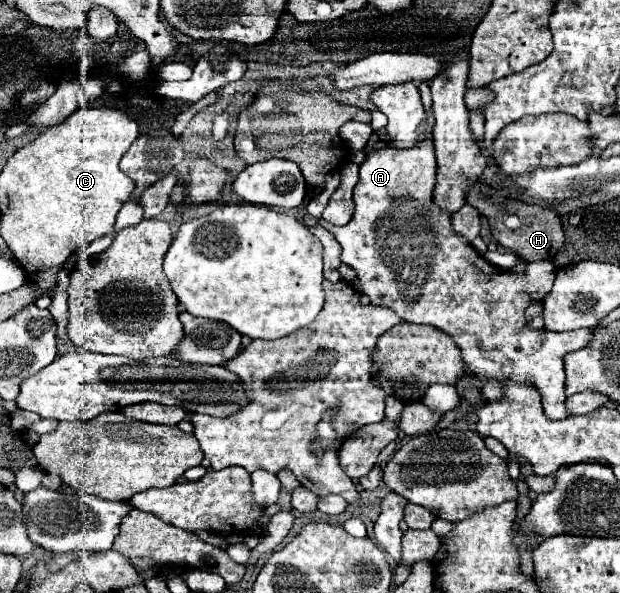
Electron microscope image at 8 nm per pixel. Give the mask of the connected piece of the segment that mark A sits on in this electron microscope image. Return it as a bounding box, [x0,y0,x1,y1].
[307,139,594,419]

